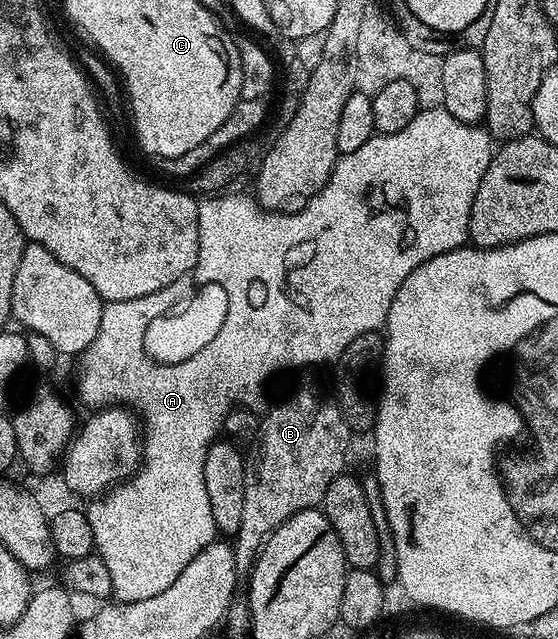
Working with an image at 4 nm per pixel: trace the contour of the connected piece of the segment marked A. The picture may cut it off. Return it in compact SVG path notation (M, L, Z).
M443 107L421 108L420 112L414 115L414 119L410 119L410 123L402 127L402 131L374 135L369 141L362 143L358 151L337 156L330 179L318 195L308 200L306 207L290 213L269 213L261 207L259 201L239 192L203 198L199 202L198 211L198 259L192 270L170 283L170 287L154 291L154 295L142 295L142 299L110 301L105 304L98 335L79 358L80 374L76 377L76 393L82 404L92 405L91 407L131 407L142 422L140 468L127 481L93 500L89 504L92 506L87 506L86 509L90 527L94 531L95 552L102 559L102 563L106 563L110 571L113 594L121 602L150 599L148 593L152 596L158 595L156 589L166 591L164 585L170 587L168 581L174 583L172 573L176 573L176 553L180 553L180 545L192 545L192 549L196 549L196 545L206 548L211 541L217 540L218 530L214 515L210 511L210 499L206 496L204 464L209 447L221 436L227 413L237 403L241 406L255 406L255 401L264 397L264 384L275 373L280 373L283 369L300 369L303 365L320 365L323 361L335 362L344 354L346 347L350 347L350 343L358 339L358 335L383 330L388 323L390 303L394 303L394 295L398 295L398 287L402 287L406 275L422 267L422 263L434 259L434 255L461 248L468 241L468 224L474 195L478 195L478 183L482 183L482 175L486 175L486 167L490 167L493 152L494 138L483 124L462 123L462 119L454 119L454 115L450 115L450 111Z

